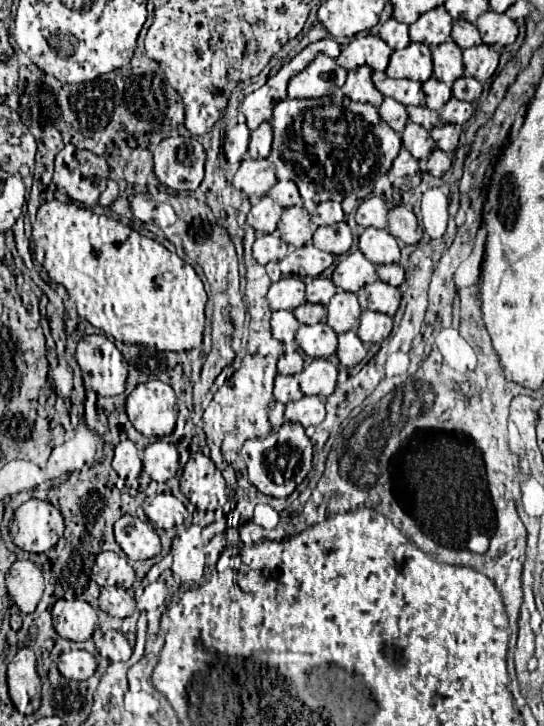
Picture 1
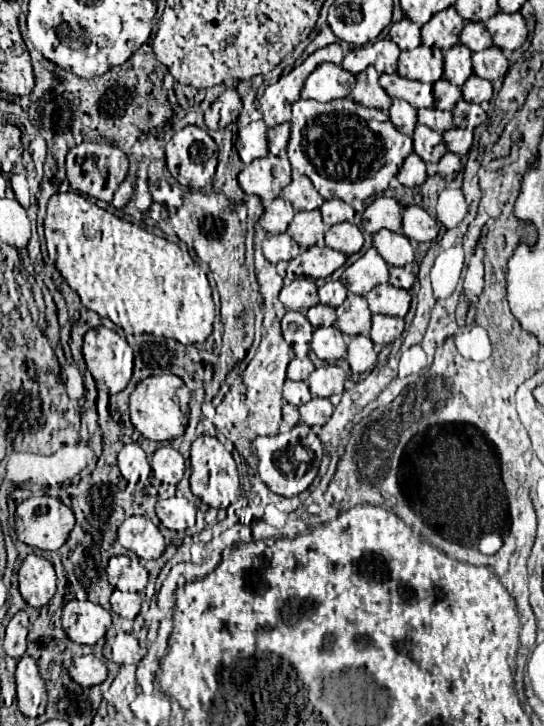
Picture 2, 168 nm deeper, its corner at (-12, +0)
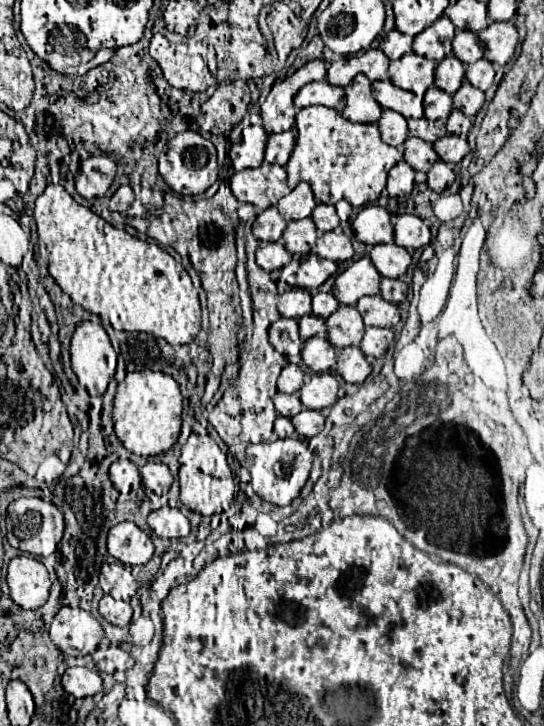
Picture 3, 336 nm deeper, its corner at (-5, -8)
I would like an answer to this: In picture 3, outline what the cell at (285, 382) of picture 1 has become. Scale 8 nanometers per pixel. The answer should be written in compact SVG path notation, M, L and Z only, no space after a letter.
M277 392L273 402L277 414L281 414L285 418L291 418L291 416L295 416L295 414L299 414L303 410L303 404L299 400L299 392L293 392L293 394Z

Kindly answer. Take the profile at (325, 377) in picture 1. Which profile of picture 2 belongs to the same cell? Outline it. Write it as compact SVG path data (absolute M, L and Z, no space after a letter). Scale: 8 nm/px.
M326 364L322 368L316 368L308 378L310 392L314 396L324 396L324 398L332 394L342 394L344 382L346 382L346 372L336 364Z

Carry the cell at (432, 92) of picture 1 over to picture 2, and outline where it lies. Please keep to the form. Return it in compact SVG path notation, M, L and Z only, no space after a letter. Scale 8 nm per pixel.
M440 78L440 80L434 84L436 108L440 108L440 110L452 110L460 98L462 98L460 88L454 86L452 82L448 82L446 78Z

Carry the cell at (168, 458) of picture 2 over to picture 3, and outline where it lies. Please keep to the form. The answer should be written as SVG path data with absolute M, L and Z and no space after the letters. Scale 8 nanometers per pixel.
M147 462L141 468L141 478L147 497L152 499L151 507L153 510L168 505L168 492L173 482L173 476L163 462Z

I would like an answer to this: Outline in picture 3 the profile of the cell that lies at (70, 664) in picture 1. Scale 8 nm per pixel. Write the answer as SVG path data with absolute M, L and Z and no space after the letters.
M67 668L63 674L63 688L67 694L75 698L95 696L103 690L103 682L99 672L89 668Z

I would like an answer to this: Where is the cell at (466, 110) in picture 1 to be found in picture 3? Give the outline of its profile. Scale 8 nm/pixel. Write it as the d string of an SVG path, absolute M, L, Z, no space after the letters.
M453 110L447 120L447 132L449 134L467 134L469 128L471 128L471 120L465 114L461 114L459 110Z

